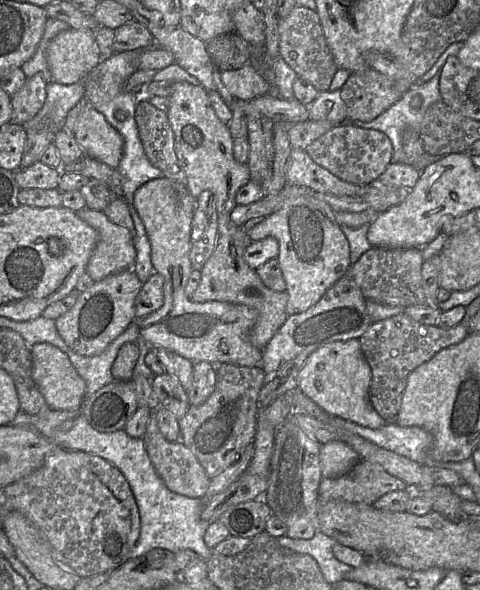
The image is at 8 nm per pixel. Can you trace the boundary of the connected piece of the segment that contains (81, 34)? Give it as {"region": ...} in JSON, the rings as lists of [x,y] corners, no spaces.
{"region":[[[73,28],[60,32],[48,46],[47,63],[50,82],[83,82],[100,63],[94,34]]]}

